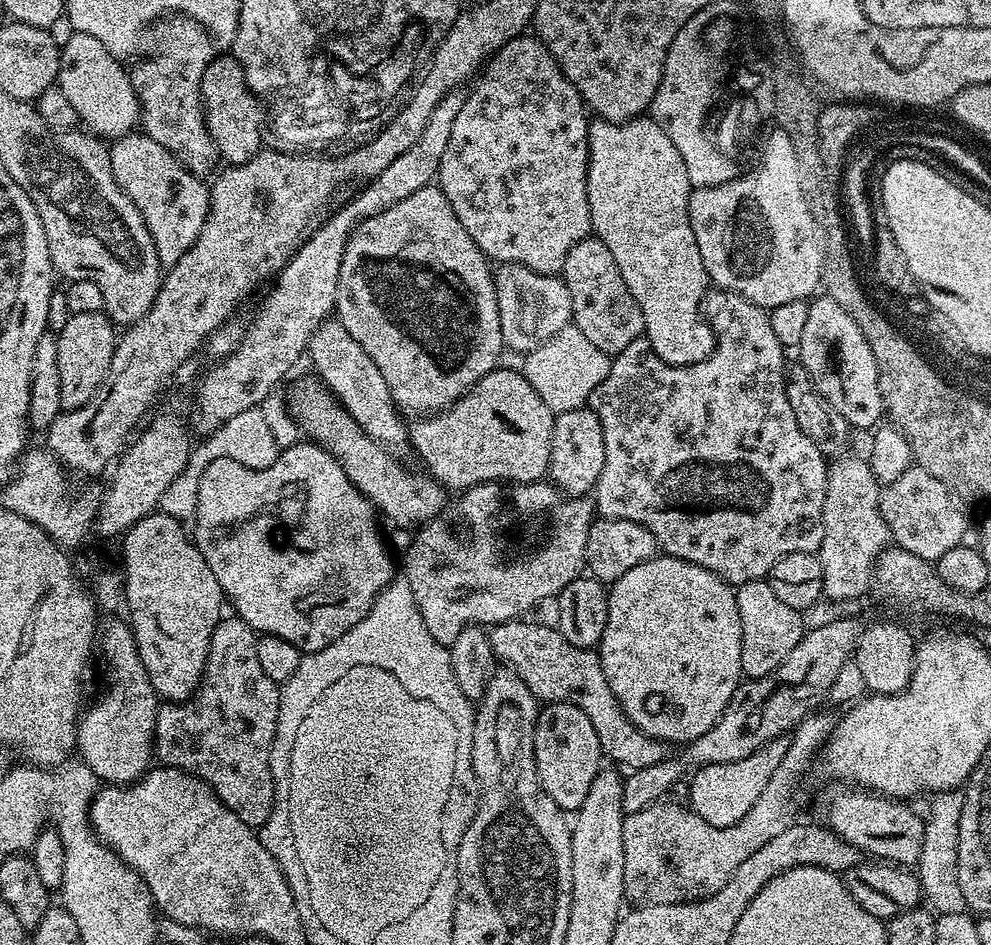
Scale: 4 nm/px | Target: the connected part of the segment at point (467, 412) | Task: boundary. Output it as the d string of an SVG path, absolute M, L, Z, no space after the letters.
M504 367L483 376L452 407L411 421L411 447L424 459L428 475L445 489L463 490L493 482L529 484L548 476L554 414L538 398L523 371Z

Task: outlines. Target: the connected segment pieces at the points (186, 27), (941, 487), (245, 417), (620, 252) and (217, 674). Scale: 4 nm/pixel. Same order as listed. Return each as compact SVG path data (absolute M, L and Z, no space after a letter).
M165 15L155 28L156 49L152 56L130 68L132 85L140 99L139 123L144 135L166 146L166 150L170 150L170 154L174 154L174 158L181 160L191 172L205 174L211 170L212 163L217 163L218 153L204 121L200 83L206 66L217 55L217 45L212 35L188 16Z
M919 466L908 468L902 478L883 485L880 493L882 518L895 547L910 550L910 554L918 554L918 558L929 562L942 558L946 550L965 543L968 512L964 507L965 501L952 491L950 485Z
M259 407L242 410L242 414L234 414L234 418L230 418L224 424L219 424L203 439L204 444L197 443L193 447L192 455L188 458L188 465L178 474L178 478L174 478L174 482L170 482L170 486L166 486L166 494L162 494L160 499L159 511L181 522L187 521L187 516L189 519L196 515L198 482L202 478L202 470L206 470L206 466L210 466L210 462L214 462L218 458L244 454L240 452L246 451L247 448L246 463L254 470L266 470L266 466L270 466L274 459L274 443L270 427L266 424L266 418L261 416Z
M645 114L635 116L632 120L623 120L616 124L612 120L593 119L588 126L588 177L586 178L586 198L590 206L590 218L592 219L592 232L595 239L606 242L606 250L614 258L618 265L618 274L622 274L622 282L634 294L634 302L638 302L638 310L642 310L644 319L644 335L648 337L650 346L654 346L654 354L662 358L662 362L673 364L674 366L690 366L694 362L702 362L716 349L716 336L712 333L712 328L704 319L702 305L704 294L710 287L710 281L706 274L706 266L702 262L702 254L698 254L698 242L694 238L694 230L690 226L688 217L688 194L690 185L686 174L686 162L682 162L682 154L678 154L678 146L670 142L670 134L662 130L662 126L651 115Z
M235 614L225 615L212 631L204 673L196 691L183 702L164 702L157 707L152 750L165 768L177 768L197 776L224 805L254 830L268 821L274 802L270 774L270 750L278 726L281 685L271 680L258 662L258 633Z

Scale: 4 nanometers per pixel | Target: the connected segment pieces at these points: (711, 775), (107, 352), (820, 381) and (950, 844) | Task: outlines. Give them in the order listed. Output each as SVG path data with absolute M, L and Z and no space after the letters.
M785 734L766 742L761 748L754 750L754 754L738 758L738 762L722 762L695 769L691 773L692 778L690 776L692 811L706 818L710 826L719 828L734 826L739 820L746 818L754 802L758 802L762 790L766 790L766 782L770 782L774 770L778 770L778 762L786 758L786 750L790 750L791 742L791 735Z
M107 312L69 315L66 326L62 326L62 330L56 336L58 378L62 385L62 409L81 408L86 406L86 402L90 402L102 378L106 378L110 358L114 358L117 339L117 329L109 320Z
M825 294L817 295L809 303L808 309L810 315L806 318L798 349L799 363L810 374L822 398L826 398L826 402L830 402L830 406L834 406L834 410L838 410L838 414L842 414L842 418L846 418L853 429L875 429L881 423L886 409L880 393L878 366L865 335L854 319Z
M955 791L937 793L931 800L929 816L926 816L922 854L916 863L916 873L920 878L921 893L927 905L937 914L956 914L967 909L962 888L958 885L958 822L961 821L963 797Z

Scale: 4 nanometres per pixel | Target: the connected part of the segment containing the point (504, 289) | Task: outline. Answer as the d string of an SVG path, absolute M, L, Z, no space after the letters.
M500 264L494 279L505 349L513 348L519 354L533 352L542 342L554 338L558 330L572 324L570 290L559 275L538 274L538 270L521 264Z

